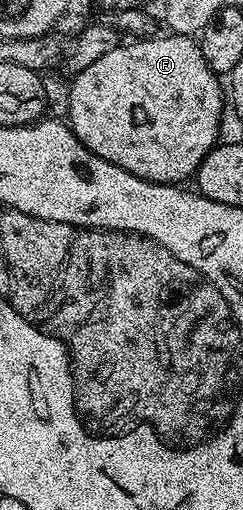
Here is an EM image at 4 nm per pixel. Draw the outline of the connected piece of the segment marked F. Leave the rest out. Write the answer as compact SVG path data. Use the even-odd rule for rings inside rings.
M164 33L161 39L156 38L140 37L135 41L125 42L119 47L110 49L110 53L106 53L106 57L98 57L98 61L94 61L94 65L86 65L86 69L75 72L73 79L76 80L73 81L72 88L68 91L66 122L78 137L78 141L82 141L82 145L86 145L86 149L90 149L90 153L102 157L102 161L110 161L114 165L126 169L126 173L134 173L134 177L142 177L151 183L180 185L185 182L183 179L191 180L195 176L204 158L213 147L217 146L218 140L221 138L221 136L219 137L220 118L224 115L224 107L226 111L226 95L225 92L224 95L220 92L221 80L216 72L210 70L206 65L206 57L202 57L202 49L195 38L171 33Z

